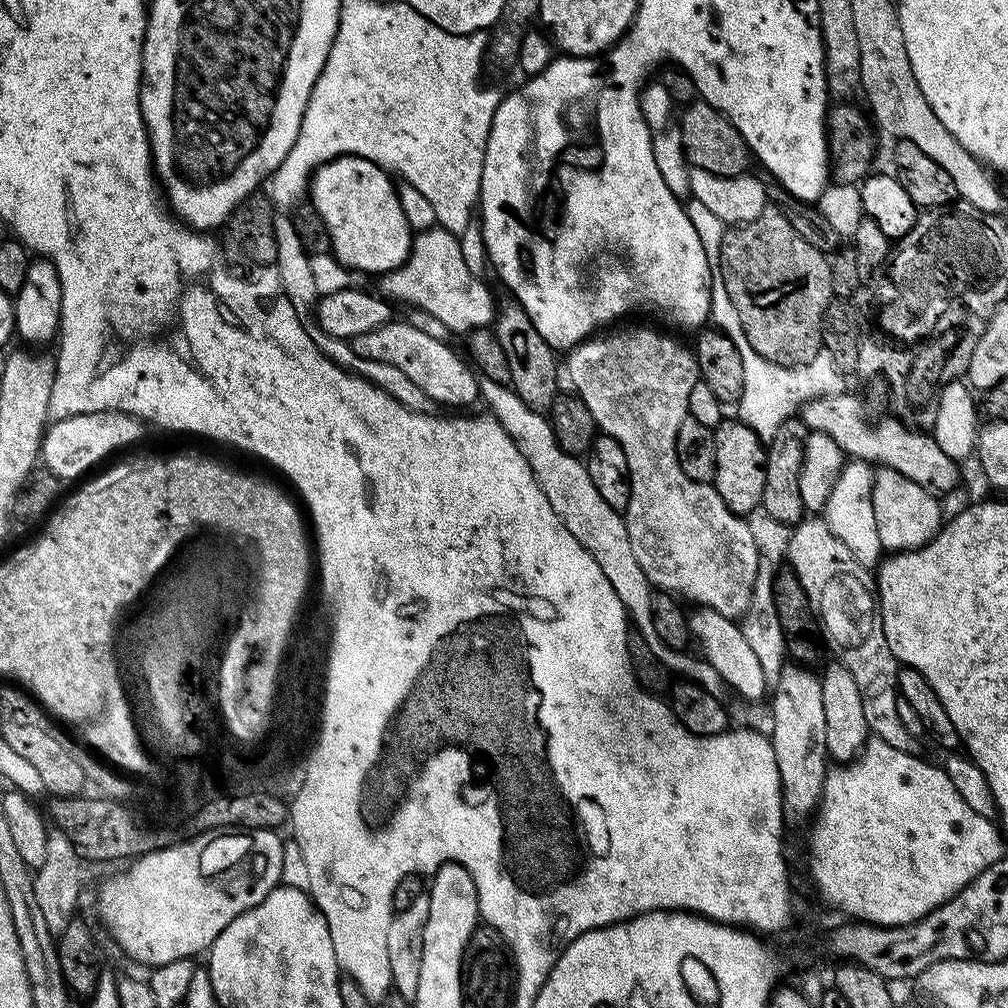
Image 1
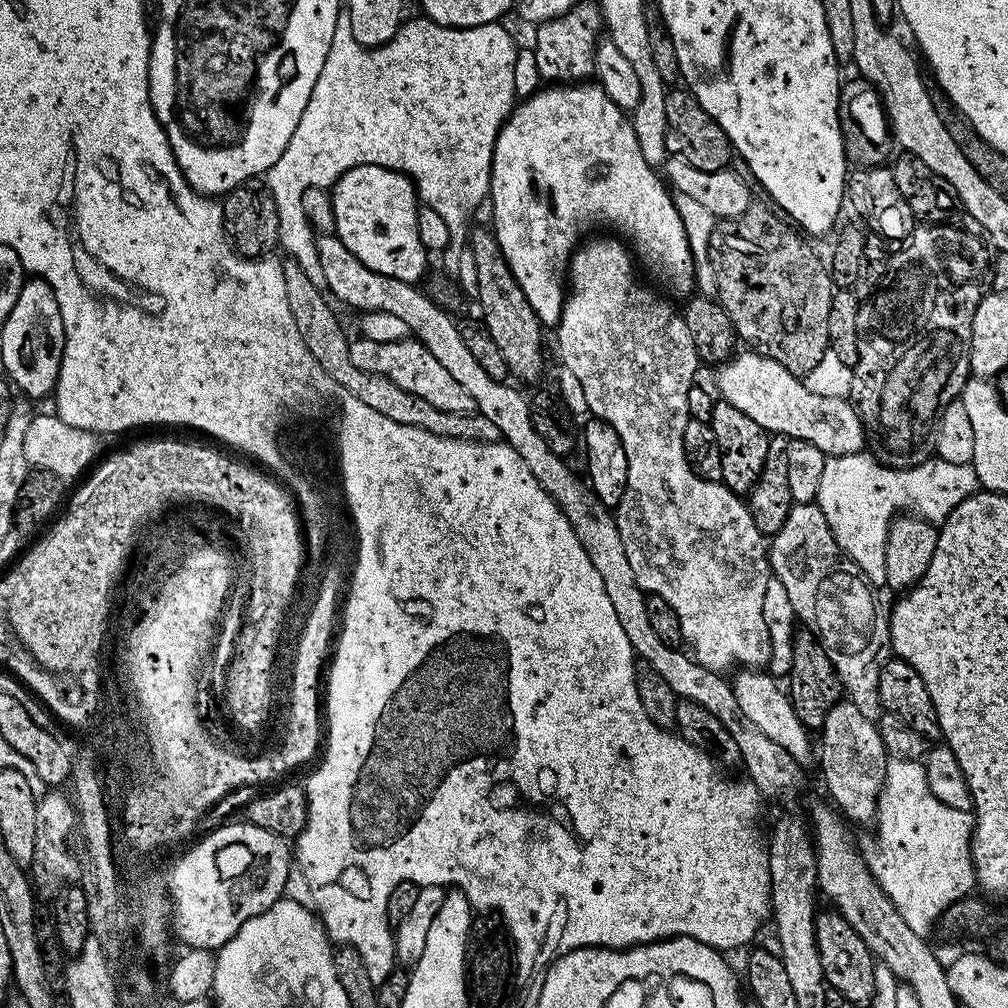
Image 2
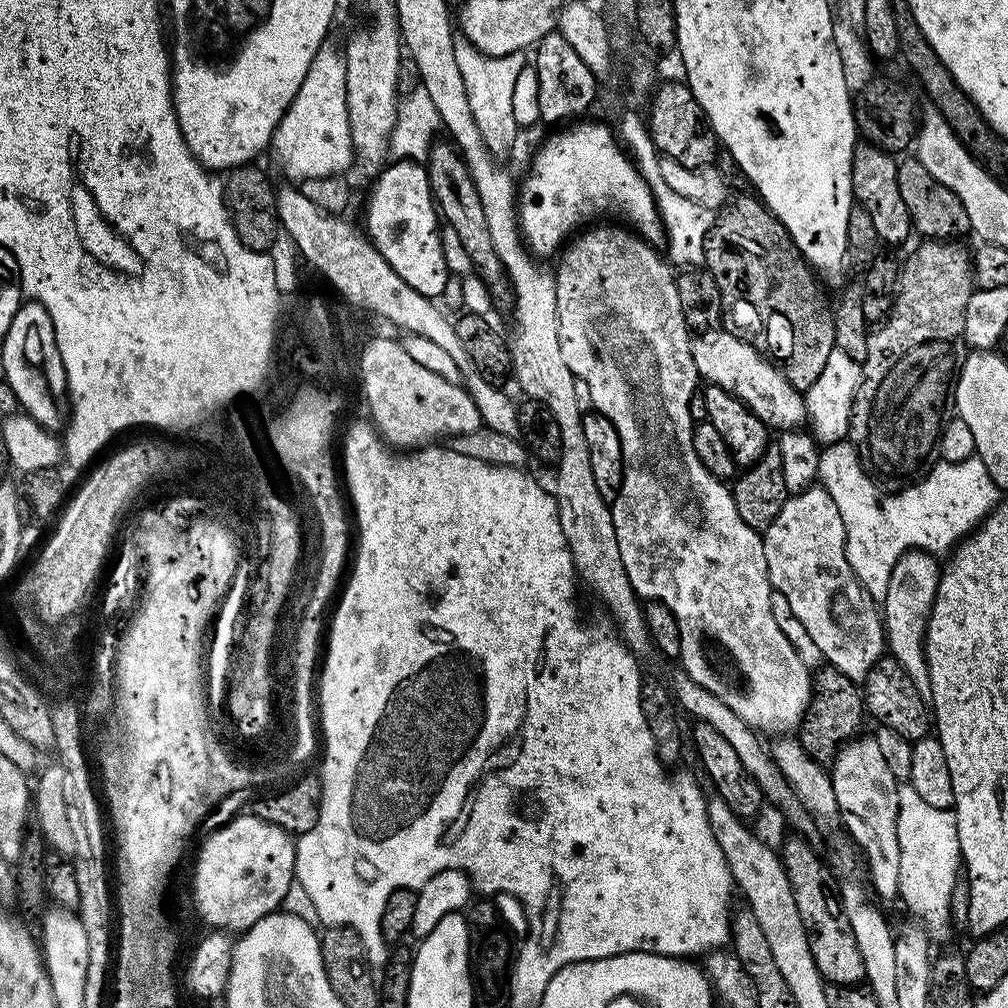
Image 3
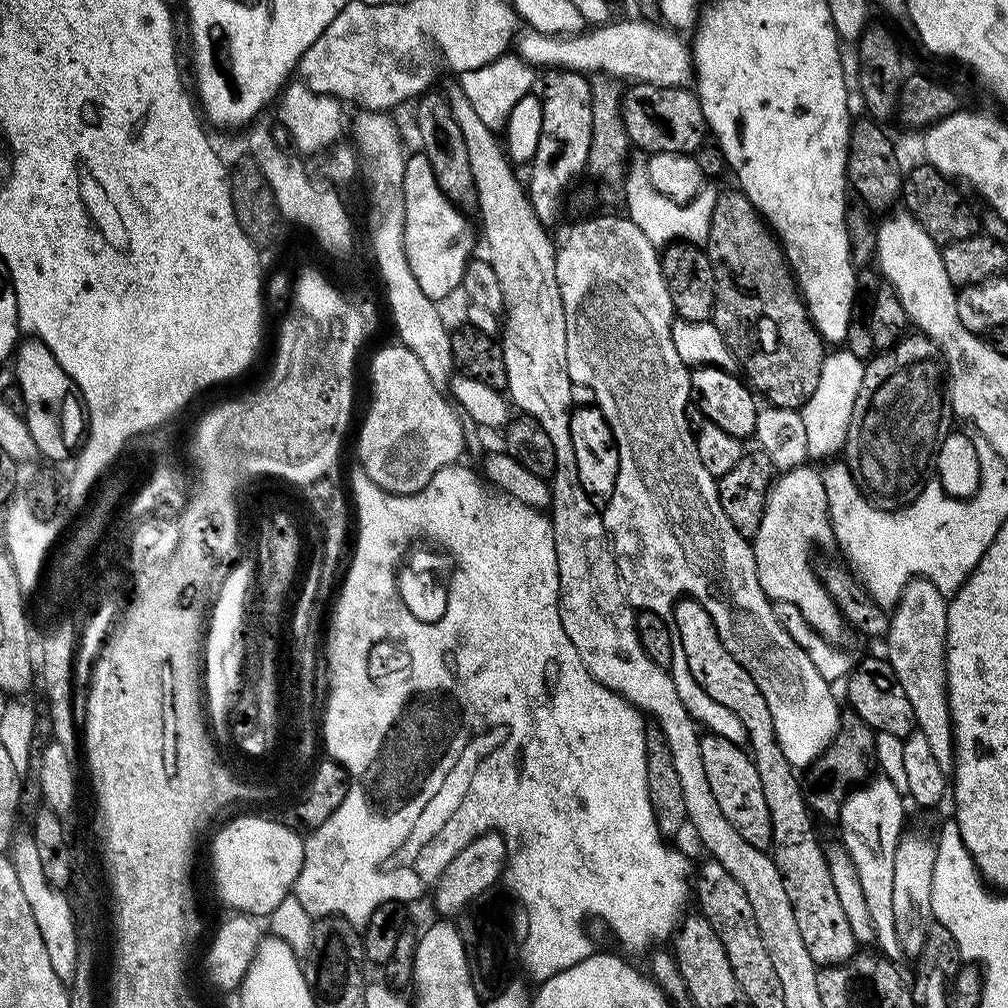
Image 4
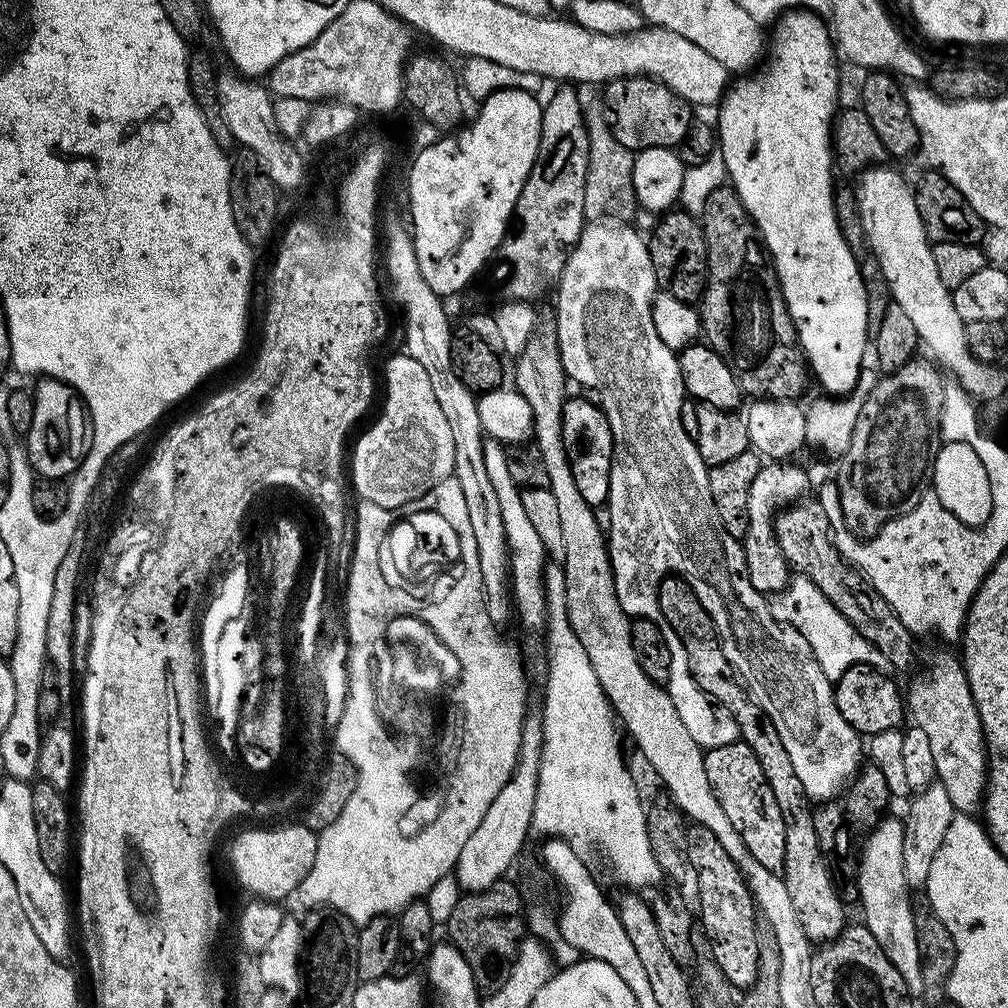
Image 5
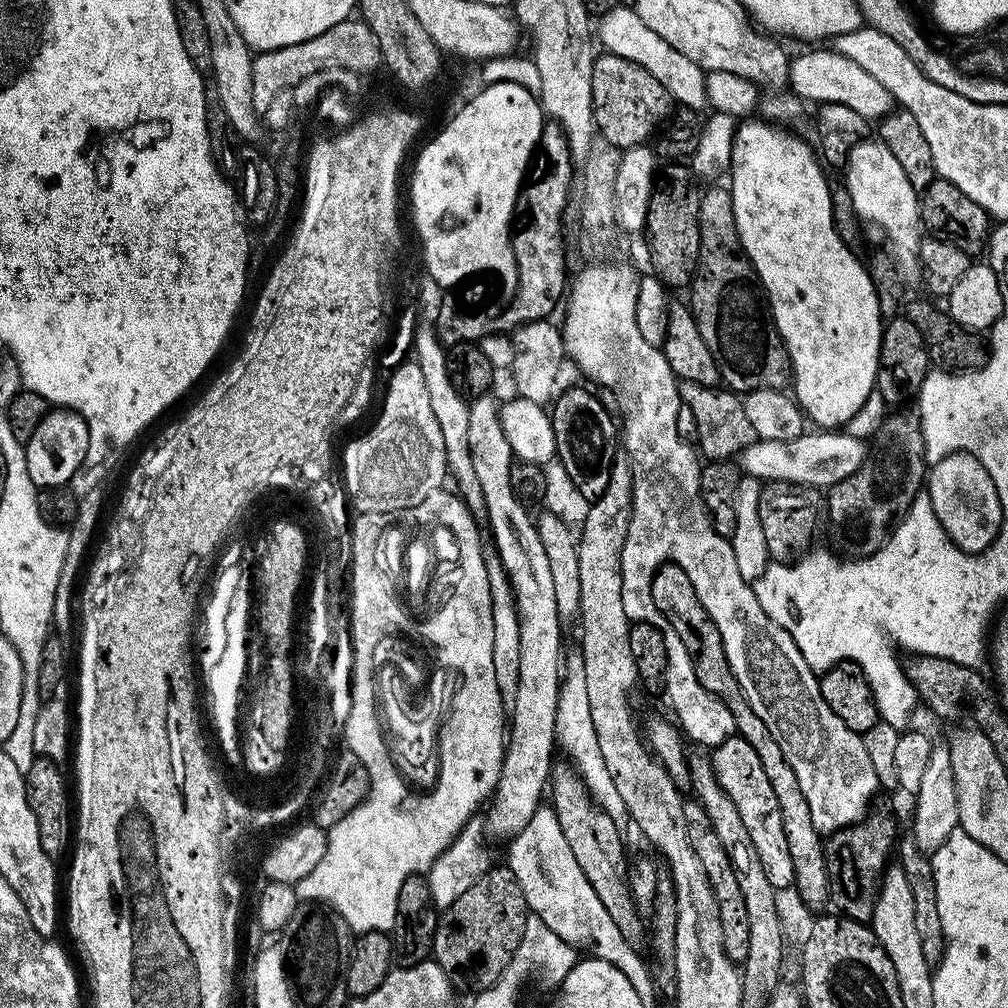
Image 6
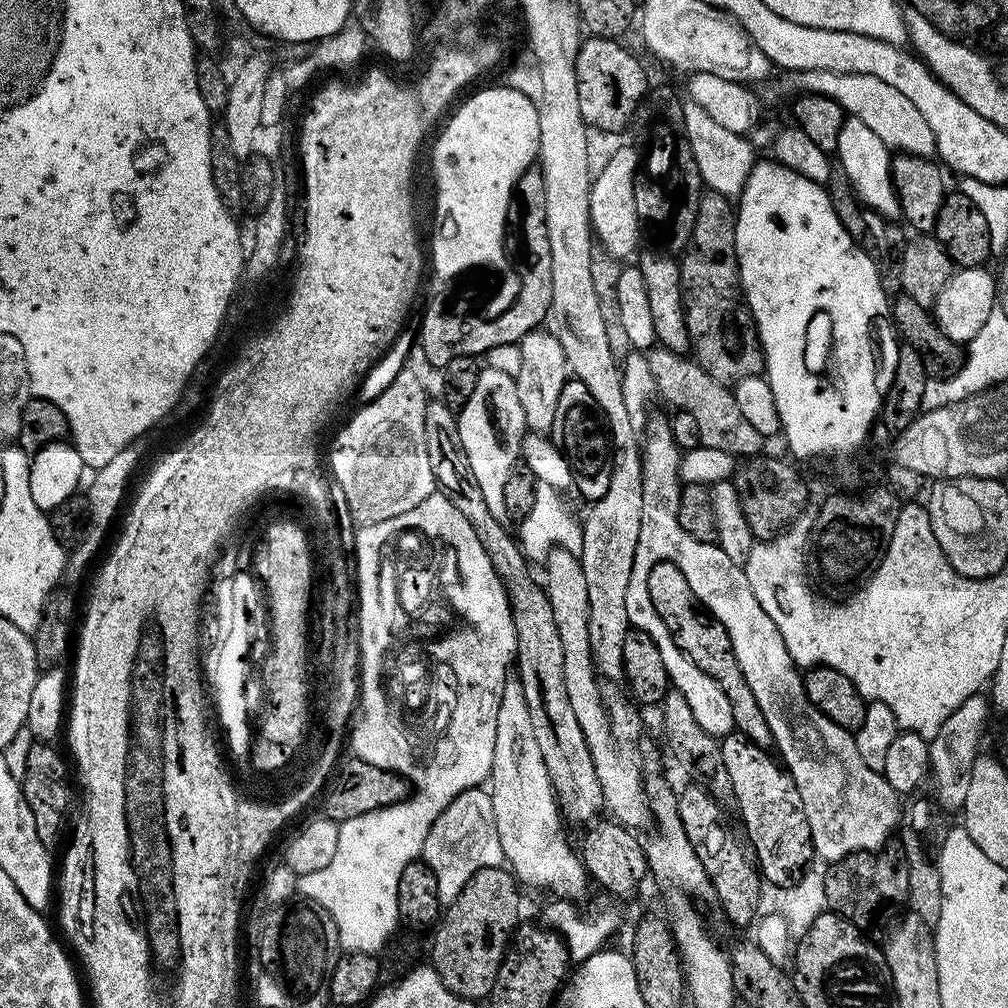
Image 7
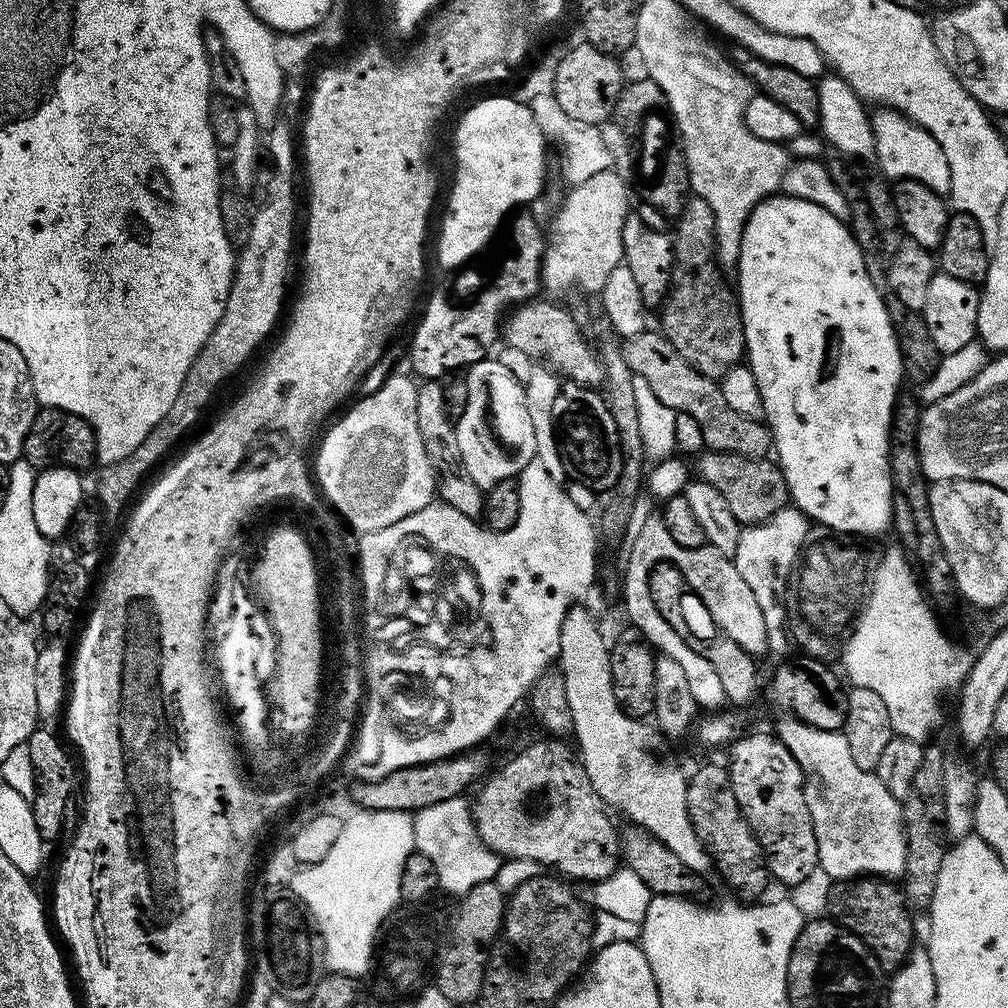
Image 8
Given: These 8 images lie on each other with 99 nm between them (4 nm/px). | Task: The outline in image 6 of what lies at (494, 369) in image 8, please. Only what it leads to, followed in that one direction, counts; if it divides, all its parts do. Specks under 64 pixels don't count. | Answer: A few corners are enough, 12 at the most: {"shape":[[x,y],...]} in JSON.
{"shape":[[471,401],[470,458],[516,599],[518,694],[486,832],[542,806],[562,683],[550,561],[510,486],[500,404]]}

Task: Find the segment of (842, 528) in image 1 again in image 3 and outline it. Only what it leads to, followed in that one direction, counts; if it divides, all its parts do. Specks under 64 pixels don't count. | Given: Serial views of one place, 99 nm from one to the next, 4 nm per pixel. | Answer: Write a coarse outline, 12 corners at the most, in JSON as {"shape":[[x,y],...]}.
{"shape":[[851,442],[820,453],[858,582],[951,553],[1002,499],[977,458],[880,490]]}

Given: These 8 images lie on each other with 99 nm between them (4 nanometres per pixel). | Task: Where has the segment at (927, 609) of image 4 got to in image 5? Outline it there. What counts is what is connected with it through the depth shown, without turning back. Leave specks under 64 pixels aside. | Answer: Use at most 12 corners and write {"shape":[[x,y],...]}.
{"shape":[[936,652],[906,688],[953,809],[975,813],[984,727],[959,655]]}

